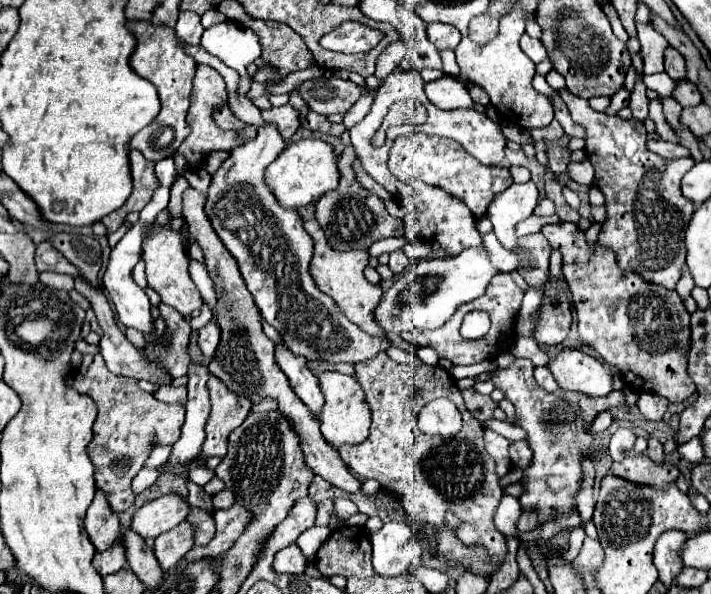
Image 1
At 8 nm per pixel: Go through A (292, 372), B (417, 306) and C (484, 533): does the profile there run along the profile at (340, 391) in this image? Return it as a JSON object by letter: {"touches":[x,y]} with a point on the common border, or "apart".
{"A":{"touches":[322,394]},"B":"apart","C":{"touches":[370,416]}}

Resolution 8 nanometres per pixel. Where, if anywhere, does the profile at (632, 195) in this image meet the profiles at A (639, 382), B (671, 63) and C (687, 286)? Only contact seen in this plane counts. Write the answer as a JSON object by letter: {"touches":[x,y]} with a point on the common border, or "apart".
{"A":{"touches":[632,271]},"B":"apart","C":{"touches":[679,278]}}

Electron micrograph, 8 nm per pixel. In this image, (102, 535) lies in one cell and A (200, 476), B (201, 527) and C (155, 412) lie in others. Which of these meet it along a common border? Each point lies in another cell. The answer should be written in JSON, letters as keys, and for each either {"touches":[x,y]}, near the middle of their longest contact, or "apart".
{"A":"apart","B":"apart","C":{"touches":[107,502]}}

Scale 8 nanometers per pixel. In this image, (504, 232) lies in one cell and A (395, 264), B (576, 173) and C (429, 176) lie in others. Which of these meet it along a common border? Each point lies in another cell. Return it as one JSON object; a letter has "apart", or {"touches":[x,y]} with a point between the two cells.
{"A":"apart","B":"apart","C":{"touches":[495,196]}}

